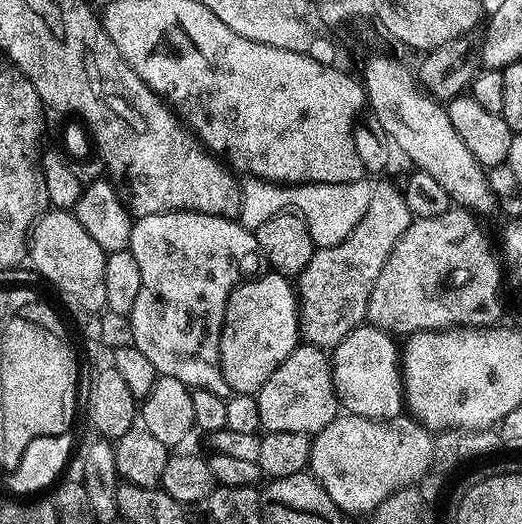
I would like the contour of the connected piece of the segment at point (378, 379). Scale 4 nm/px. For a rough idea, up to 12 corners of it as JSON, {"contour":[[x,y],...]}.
{"contour":[[357,327],[332,351],[349,414],[389,421],[404,411],[395,336]]}

